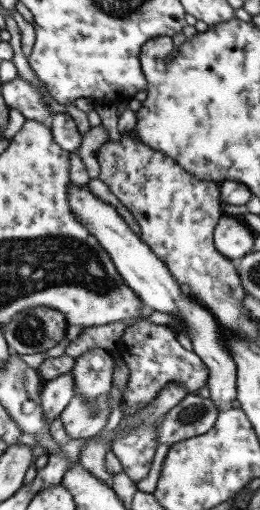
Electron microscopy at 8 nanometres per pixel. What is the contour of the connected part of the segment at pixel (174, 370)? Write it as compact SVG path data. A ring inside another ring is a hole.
M147 319L129 324L122 332L120 339L124 350L118 353L119 358L128 366L128 381L120 397L121 420L138 414L148 406L160 390L168 384L180 384L186 395L193 394L200 386L206 384L208 371L206 365L192 351L184 349L176 340L176 331L166 325L154 324Z

